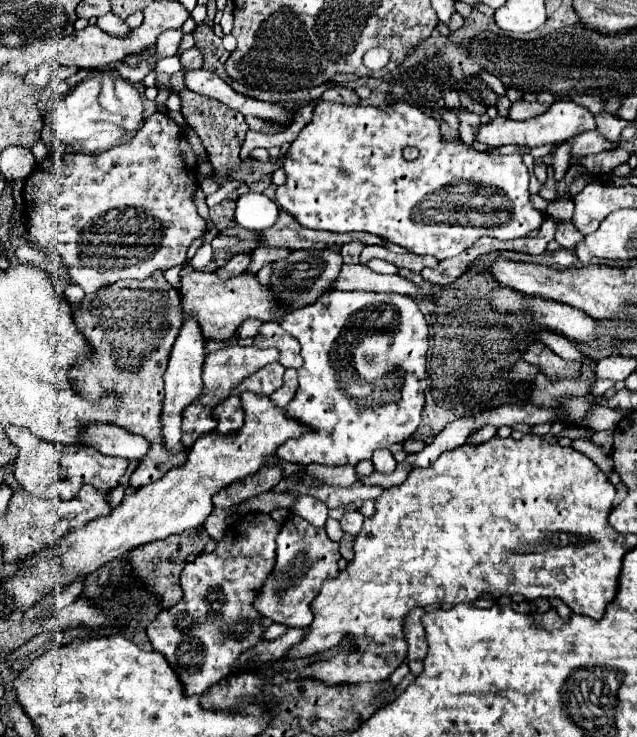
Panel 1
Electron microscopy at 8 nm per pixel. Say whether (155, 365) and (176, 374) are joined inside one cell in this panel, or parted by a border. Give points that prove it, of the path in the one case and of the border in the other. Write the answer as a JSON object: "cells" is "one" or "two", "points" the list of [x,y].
{"cells":"two","points":[[183,318],[180,333],[172,348],[167,370],[163,377],[165,396],[163,397],[162,427]]}

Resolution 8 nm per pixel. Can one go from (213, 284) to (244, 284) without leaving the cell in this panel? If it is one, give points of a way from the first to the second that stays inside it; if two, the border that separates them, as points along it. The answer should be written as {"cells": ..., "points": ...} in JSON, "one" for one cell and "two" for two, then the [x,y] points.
{"cells":"one","points":[[222,292],[236,298]]}

